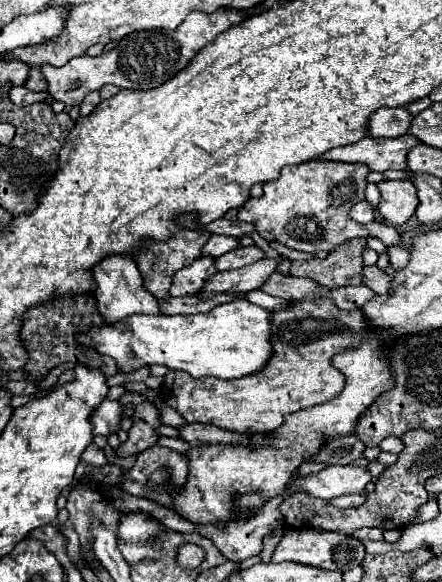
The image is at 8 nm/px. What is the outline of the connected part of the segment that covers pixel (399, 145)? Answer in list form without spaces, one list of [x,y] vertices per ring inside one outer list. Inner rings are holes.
[[[413,135],[403,137],[365,137],[353,145],[337,147],[321,155],[321,159],[329,161],[345,161],[345,163],[365,163],[371,171],[387,171],[387,169],[405,169],[407,167],[407,153],[419,145],[419,139],[413,139]]]

